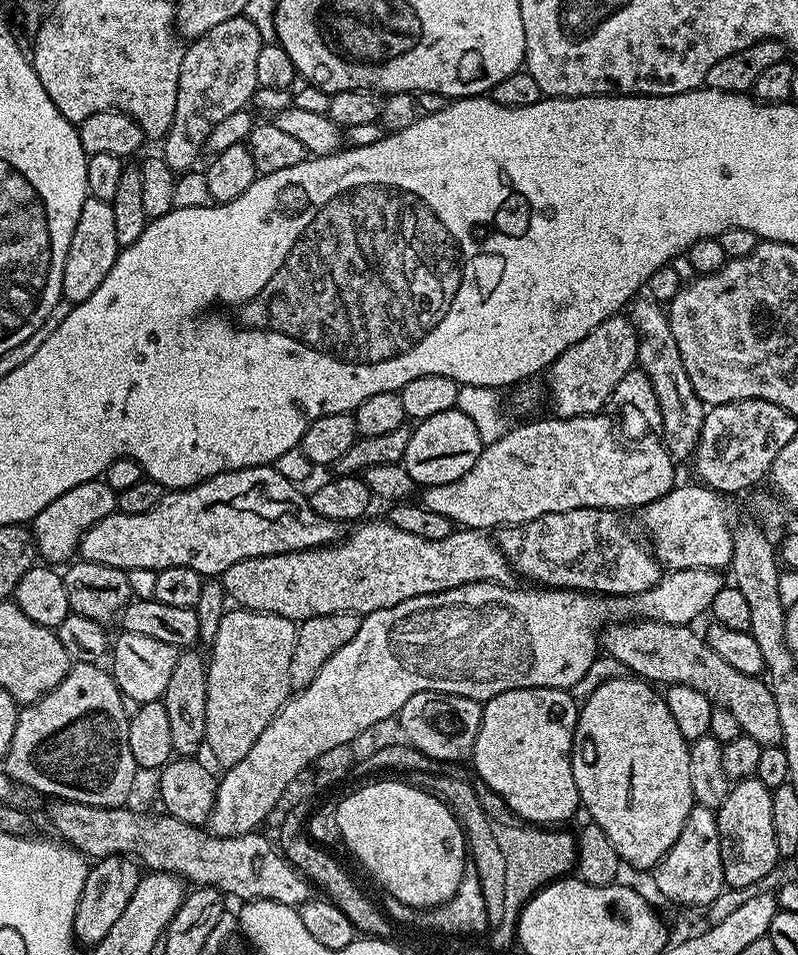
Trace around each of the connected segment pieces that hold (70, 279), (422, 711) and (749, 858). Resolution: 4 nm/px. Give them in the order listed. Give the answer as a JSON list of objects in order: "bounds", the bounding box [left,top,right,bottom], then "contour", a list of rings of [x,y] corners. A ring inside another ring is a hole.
[{"bounds":[60,196,122,304],"contour":[[[89,196],[86,202],[82,202],[82,214],[78,214],[78,226],[74,226],[74,238],[70,238],[70,250],[66,250],[66,263],[62,265],[62,290],[60,291],[63,299],[69,300],[71,304],[81,304],[102,286],[102,281],[106,279],[106,274],[110,274],[110,266],[118,258],[122,247],[120,240],[120,228],[116,225],[116,212],[112,209],[113,205],[106,200],[99,200]]]},{"bounds":[398,692,484,762],"contour":[[[419,692],[408,699],[398,714],[402,730],[406,730],[408,743],[435,760],[464,762],[471,757],[478,738],[484,709],[481,701],[445,692]]]},{"bounds":[716,778,782,890],"contour":[[[755,778],[742,779],[735,781],[730,790],[730,794],[726,794],[726,802],[722,802],[722,806],[716,809],[716,821],[718,822],[718,838],[720,839],[720,845],[722,846],[722,870],[724,871],[724,883],[729,889],[732,888],[748,888],[744,890],[752,890],[757,887],[756,884],[759,880],[764,880],[772,871],[776,868],[776,863],[782,860],[780,851],[778,850],[778,842],[774,839],[774,814],[770,807],[772,801],[772,789],[762,786],[762,782]]]}]

